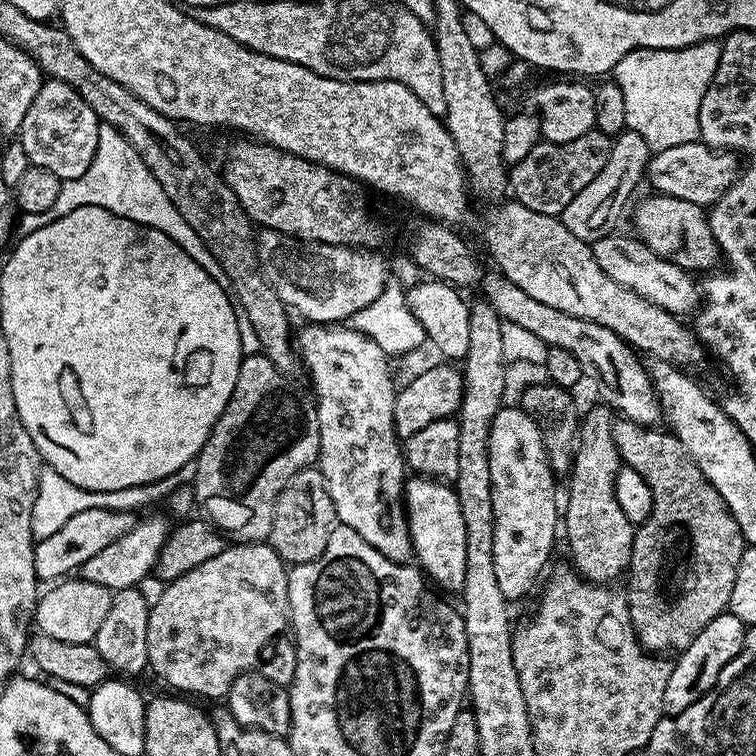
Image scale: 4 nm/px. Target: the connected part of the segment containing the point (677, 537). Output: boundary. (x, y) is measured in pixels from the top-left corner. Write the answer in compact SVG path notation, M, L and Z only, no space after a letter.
M620 418L614 423L614 440L620 450L621 461L636 470L646 480L653 495L652 513L646 518L644 524L636 528L636 537L632 539L632 557L628 563L626 573L626 581L628 580L628 588L626 587L628 613L632 619L636 636L640 639L641 646L653 654L676 654L688 648L690 642L694 642L694 638L698 638L698 634L702 634L702 630L706 630L706 626L710 622L714 622L714 618L718 618L726 611L730 602L730 590L734 590L734 578L738 574L738 562L742 562L746 541L738 522L734 518L734 514L730 512L726 502L722 500L722 494L718 494L718 490L714 490L714 486L710 486L706 474L702 474L702 470L698 470L698 466L694 462L694 458L690 458L686 446L682 446L680 439L671 431L663 430L664 432L659 432L660 430L656 426L636 424L632 420Z

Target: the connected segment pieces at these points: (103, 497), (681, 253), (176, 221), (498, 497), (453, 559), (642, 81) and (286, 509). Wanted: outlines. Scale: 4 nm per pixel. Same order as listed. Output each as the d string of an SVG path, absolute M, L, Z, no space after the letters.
M41 467L38 472L40 484L36 487L36 501L34 502L34 514L32 515L32 534L36 540L50 538L50 534L62 530L74 514L82 514L82 510L114 510L115 512L139 513L140 508L148 508L151 504L167 501L174 490L191 485L194 480L193 473L185 470L174 472L172 475L155 480L142 486L126 486L126 490L110 490L109 492L87 492L82 486L74 486L74 482L66 482L62 474L58 474L52 468Z
M651 194L636 208L635 235L654 254L689 270L712 268L721 259L720 249L710 230L705 209L694 202L682 202L682 198Z
M101 123L98 130L98 150L94 162L90 162L86 174L61 183L51 215L65 216L70 214L70 210L78 210L82 206L102 206L122 218L130 218L139 224L162 230L162 234L178 242L178 246L182 246L182 250L186 250L186 254L190 254L190 258L194 258L194 262L198 262L198 266L205 268L211 276L221 275L219 259L213 256L210 249L204 247L202 238L194 234L186 218L182 218L182 214L174 210L174 202L166 198L166 190L158 186L158 178L154 178L154 174L146 170L146 162L138 158L138 150L134 150L134 146L126 142L118 129L106 123Z
M502 406L490 426L490 482L494 498L494 574L498 574L498 586L509 602L520 600L536 584L540 571L548 564L552 543L558 536L558 512L556 516L556 484L546 450L542 446L542 434L538 426L519 406Z
M435 478L412 479L407 481L403 502L415 559L420 559L419 567L433 581L436 579L448 592L459 593L466 582L466 521L462 518L455 487Z
M703 40L697 44L691 44L685 48L635 48L630 54L626 54L618 61L614 69L614 82L622 90L622 99L626 102L626 122L628 123L627 131L642 134L646 138L649 149L661 152L670 146L682 146L682 142L690 142L697 139L700 135L700 123L698 114L702 106L702 98L714 78L714 70L718 70L718 58L720 57L720 40Z
M319 467L304 468L282 490L274 506L274 522L270 543L274 551L284 559L285 565L305 564L326 550L330 534L337 526L334 502L330 502L330 490L326 490L326 478Z

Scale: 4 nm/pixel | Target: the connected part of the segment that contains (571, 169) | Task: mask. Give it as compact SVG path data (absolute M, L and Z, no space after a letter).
M593 130L568 143L541 141L530 150L522 162L513 165L509 187L515 201L540 214L559 217L562 210L576 198L578 191L588 186L601 172L609 158L611 139L604 132Z

